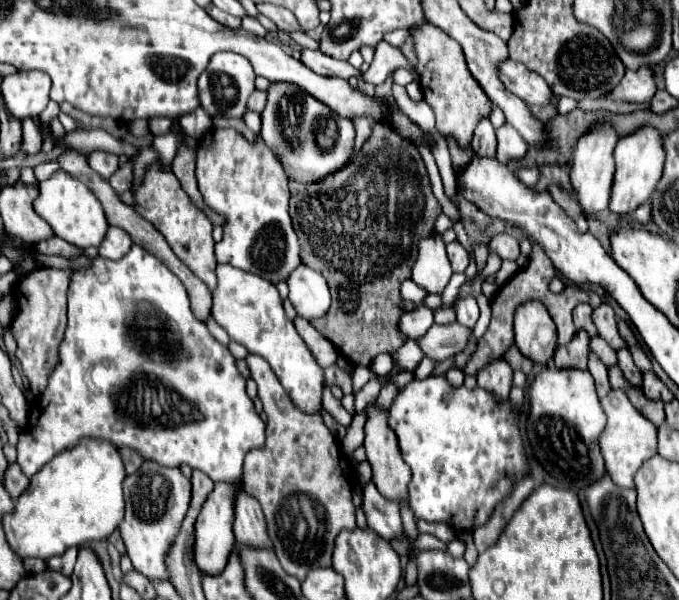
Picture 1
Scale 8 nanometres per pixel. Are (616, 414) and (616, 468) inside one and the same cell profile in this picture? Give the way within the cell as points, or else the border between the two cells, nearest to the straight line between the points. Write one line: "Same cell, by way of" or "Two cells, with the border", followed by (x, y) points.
Same cell, by way of (617, 460)

